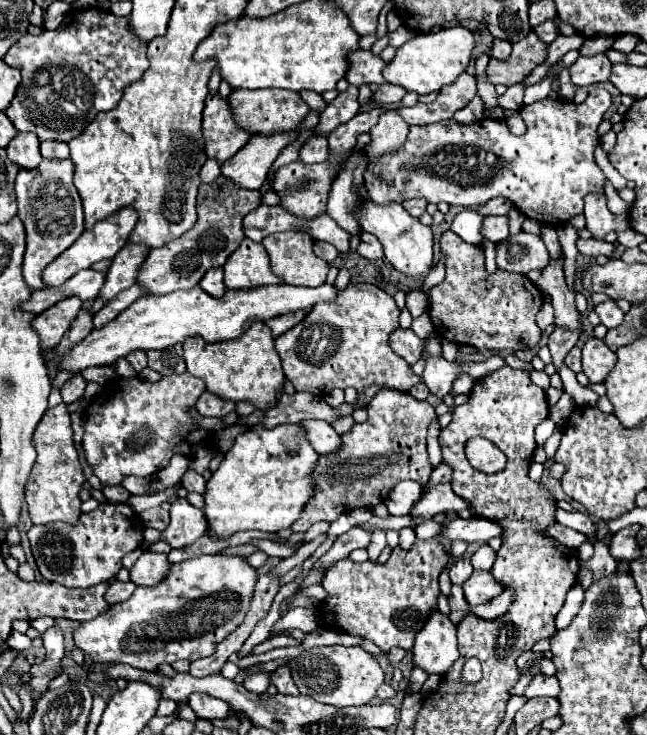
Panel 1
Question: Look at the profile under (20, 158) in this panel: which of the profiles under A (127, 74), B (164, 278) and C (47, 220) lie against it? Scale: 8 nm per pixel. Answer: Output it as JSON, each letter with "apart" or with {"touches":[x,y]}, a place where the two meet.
{"A":{"touches":[33,133]},"B":"apart","C":{"touches":[32,169]}}

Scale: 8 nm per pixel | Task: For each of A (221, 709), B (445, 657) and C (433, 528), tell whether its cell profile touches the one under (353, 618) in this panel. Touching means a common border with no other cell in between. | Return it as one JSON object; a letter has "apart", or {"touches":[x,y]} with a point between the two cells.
{"A":"apart","B":{"touches":[422,627]},"C":{"touches":[426,539]}}

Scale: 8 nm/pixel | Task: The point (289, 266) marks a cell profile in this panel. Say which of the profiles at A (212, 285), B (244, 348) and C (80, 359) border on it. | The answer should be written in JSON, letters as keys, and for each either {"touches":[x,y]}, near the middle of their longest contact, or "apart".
{"A":"apart","B":"apart","C":{"touches":[303,286]}}

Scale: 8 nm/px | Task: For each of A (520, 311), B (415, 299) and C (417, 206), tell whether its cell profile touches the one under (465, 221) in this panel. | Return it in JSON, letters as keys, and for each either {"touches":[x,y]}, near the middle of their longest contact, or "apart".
{"A":{"touches":[461,238]},"B":"apart","C":"apart"}

